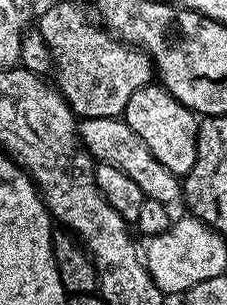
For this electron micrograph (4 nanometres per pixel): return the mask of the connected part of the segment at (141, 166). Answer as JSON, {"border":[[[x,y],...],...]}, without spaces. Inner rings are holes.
{"border":[[[120,117],[85,118],[79,122],[78,132],[81,140],[86,142],[86,148],[92,158],[101,165],[118,167],[118,171],[126,171],[126,175],[130,175],[130,179],[134,179],[134,183],[142,187],[147,200],[167,206],[171,206],[172,201],[181,200],[181,178],[166,167],[162,167],[162,163],[154,159],[150,147],[146,147],[146,143],[142,143],[142,139],[138,139],[138,135],[134,135],[134,131],[130,131],[130,127]]]}

